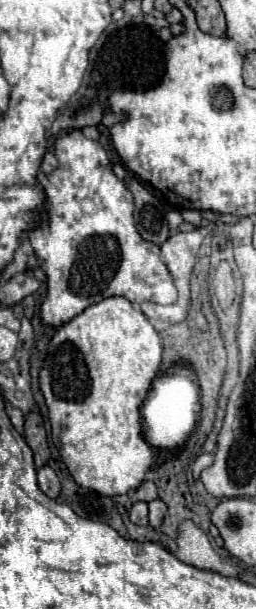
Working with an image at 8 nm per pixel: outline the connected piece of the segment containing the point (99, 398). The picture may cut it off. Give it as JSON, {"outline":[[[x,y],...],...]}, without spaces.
{"outline":[[[107,297],[89,305],[83,313],[61,325],[49,341],[45,365],[39,375],[39,387],[47,403],[49,421],[59,423],[61,457],[75,483],[107,497],[123,495],[143,483],[151,467],[151,445],[141,435],[139,407],[147,397],[153,379],[161,373],[163,345],[141,309],[133,307],[125,297]]]}

